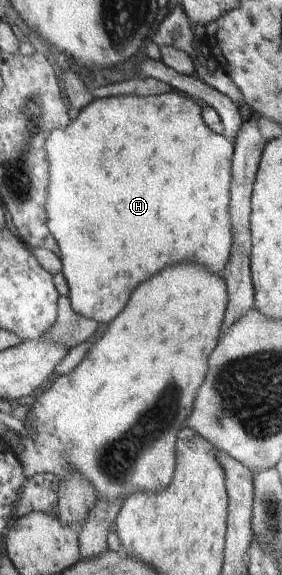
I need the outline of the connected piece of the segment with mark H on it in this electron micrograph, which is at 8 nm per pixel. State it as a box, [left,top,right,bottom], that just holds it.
[47,91,233,325]

